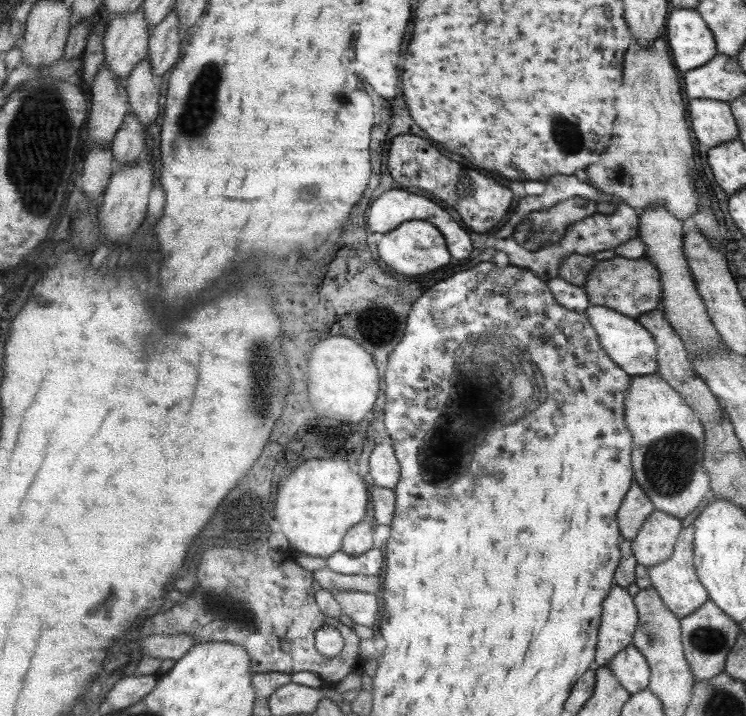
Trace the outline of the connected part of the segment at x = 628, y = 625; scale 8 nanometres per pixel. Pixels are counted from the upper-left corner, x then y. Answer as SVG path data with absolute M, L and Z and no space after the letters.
M612 587L603 602L603 618L596 649L596 668L607 665L612 657L630 646L632 634L635 634L638 628L638 607L632 602L632 596L624 587Z

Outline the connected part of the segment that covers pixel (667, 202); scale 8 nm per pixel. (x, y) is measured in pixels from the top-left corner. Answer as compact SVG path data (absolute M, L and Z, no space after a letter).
M663 36L647 47L636 40L632 42L632 50L624 58L623 84L616 98L614 140L596 164L588 165L585 180L620 197L638 213L650 205L664 205L684 222L698 210L699 196L690 186L698 172L674 63Z

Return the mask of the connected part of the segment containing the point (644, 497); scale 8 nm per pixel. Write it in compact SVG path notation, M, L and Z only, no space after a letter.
M634 482L620 507L620 530L625 540L633 541L639 534L644 521L655 512L654 502L640 485Z

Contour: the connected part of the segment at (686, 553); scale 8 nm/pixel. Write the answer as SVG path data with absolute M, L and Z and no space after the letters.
M695 526L683 527L675 544L675 552L667 561L648 568L652 587L654 587L666 606L681 620L695 613L702 605L710 600L706 587L700 583L695 567Z

